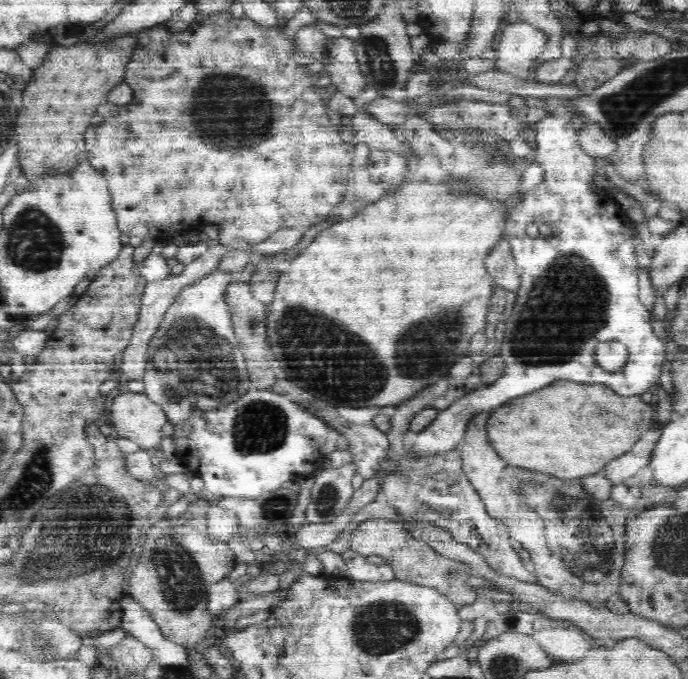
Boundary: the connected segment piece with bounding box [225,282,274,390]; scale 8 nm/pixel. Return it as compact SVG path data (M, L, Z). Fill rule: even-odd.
M232 282L225 294L225 302L231 313L231 322L236 340L245 348L248 372L256 372L260 381L260 388L268 390L274 384L274 374L270 372L267 362L264 362L265 339L267 338L267 316L264 306L254 299L251 287L246 282Z

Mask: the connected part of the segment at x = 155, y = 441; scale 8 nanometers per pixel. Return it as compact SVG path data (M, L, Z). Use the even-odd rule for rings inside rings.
M119 392L113 400L109 417L117 435L137 442L141 449L156 449L165 437L162 427L167 424L167 414L145 392Z

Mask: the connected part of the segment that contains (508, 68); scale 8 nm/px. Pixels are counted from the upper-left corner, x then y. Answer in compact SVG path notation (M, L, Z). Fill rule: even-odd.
M525 20L509 23L500 32L492 71L528 79L534 76L531 62L541 56L546 35Z

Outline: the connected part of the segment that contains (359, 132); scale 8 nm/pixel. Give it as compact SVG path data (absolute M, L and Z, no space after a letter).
M357 109L354 114L350 114L349 116L355 135L357 136L357 141L364 142L368 146L369 154L371 150L398 150L399 152L404 152L406 155L409 153L410 148L407 147L407 144L403 144L396 139L391 125L380 122L373 114L362 109Z

